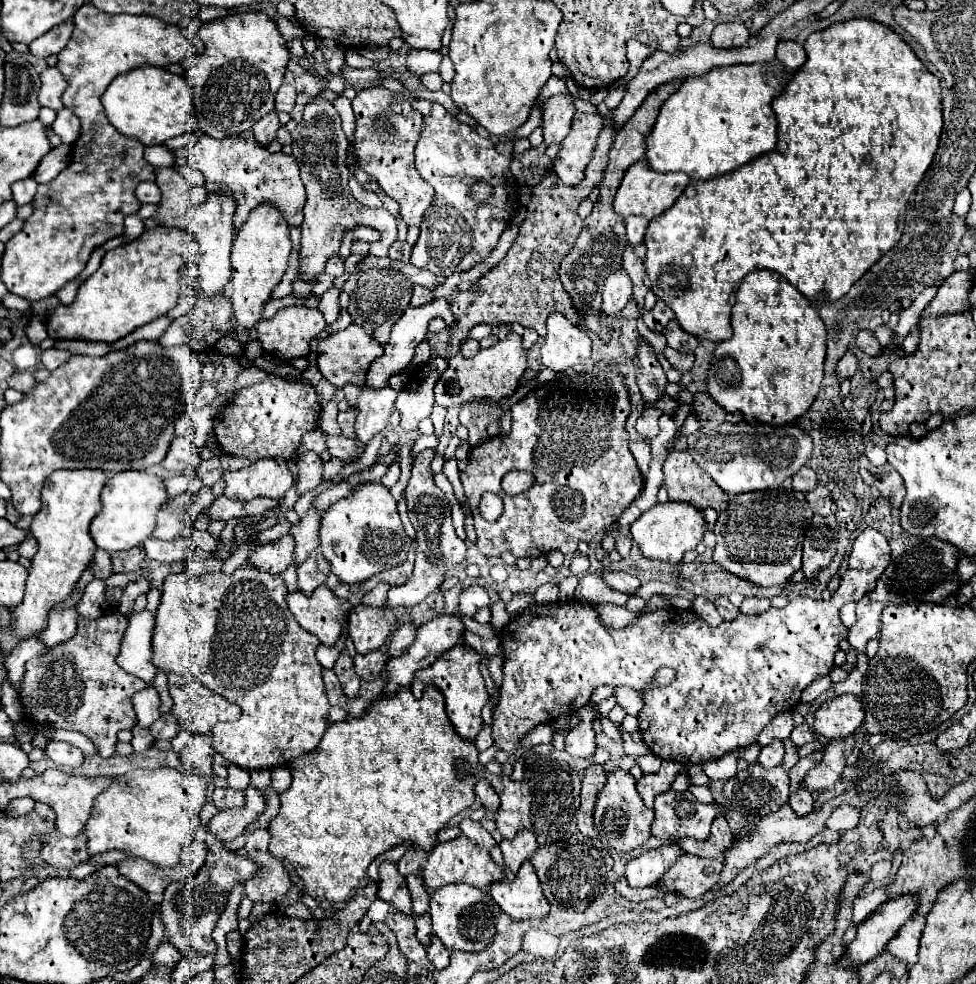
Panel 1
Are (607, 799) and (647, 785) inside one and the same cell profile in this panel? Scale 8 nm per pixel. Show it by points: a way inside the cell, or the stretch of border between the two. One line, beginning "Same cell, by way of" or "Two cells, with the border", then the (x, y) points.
Two cells, with the border (636, 780), (636, 788), (639, 792), (639, 795), (641, 796), (641, 799), (643, 800), (643, 803), (650, 810), (652, 810)

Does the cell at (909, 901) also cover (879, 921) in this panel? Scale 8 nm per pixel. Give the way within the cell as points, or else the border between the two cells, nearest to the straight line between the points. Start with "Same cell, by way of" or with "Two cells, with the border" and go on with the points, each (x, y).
Same cell, by way of (898, 907), (880, 922)

